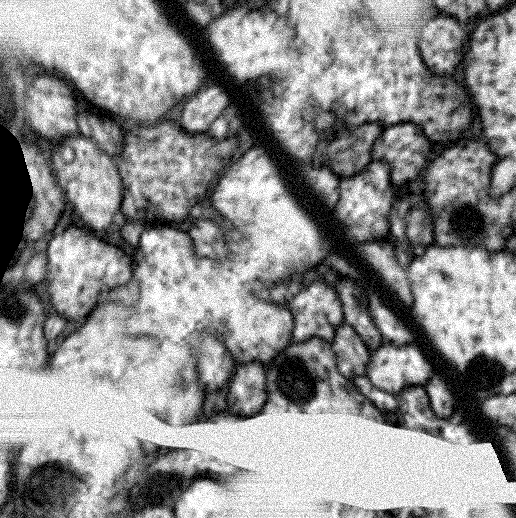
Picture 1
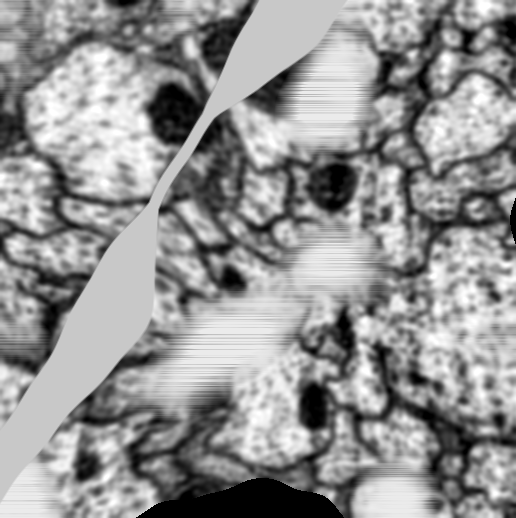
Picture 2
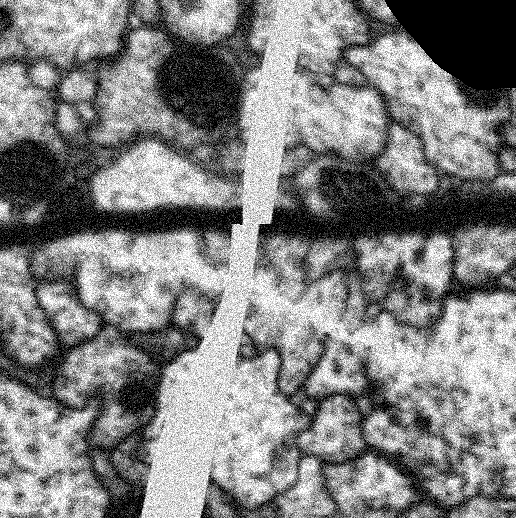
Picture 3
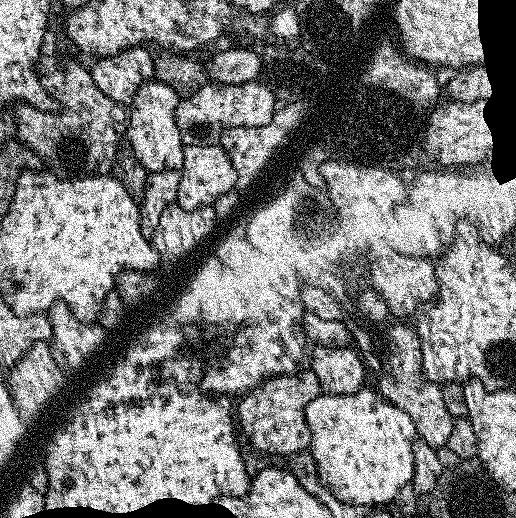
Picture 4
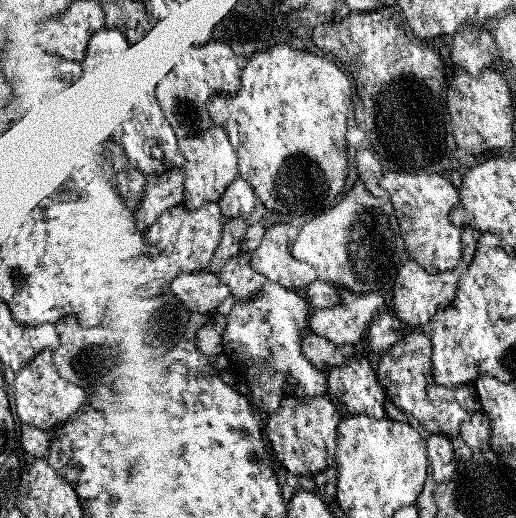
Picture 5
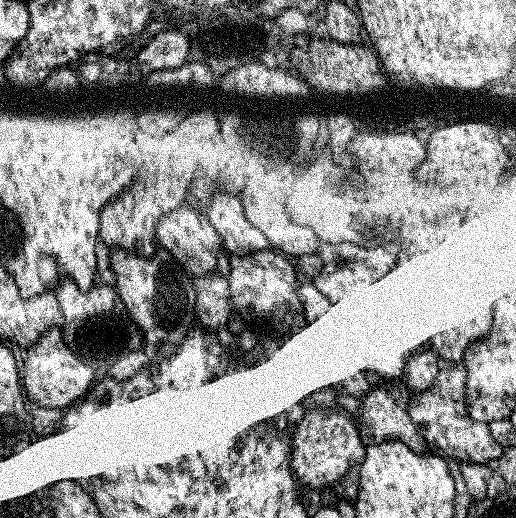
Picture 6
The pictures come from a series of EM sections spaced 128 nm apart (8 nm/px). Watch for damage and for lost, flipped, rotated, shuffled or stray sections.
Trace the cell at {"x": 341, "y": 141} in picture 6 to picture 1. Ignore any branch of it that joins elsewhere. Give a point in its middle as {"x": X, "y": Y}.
{"x": 204, "y": 235}

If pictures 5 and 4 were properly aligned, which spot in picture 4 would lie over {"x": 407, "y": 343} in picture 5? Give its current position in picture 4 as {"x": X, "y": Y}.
{"x": 396, "y": 326}

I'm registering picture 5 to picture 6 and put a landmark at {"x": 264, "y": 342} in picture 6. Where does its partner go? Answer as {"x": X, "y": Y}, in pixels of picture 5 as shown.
{"x": 250, "y": 368}

